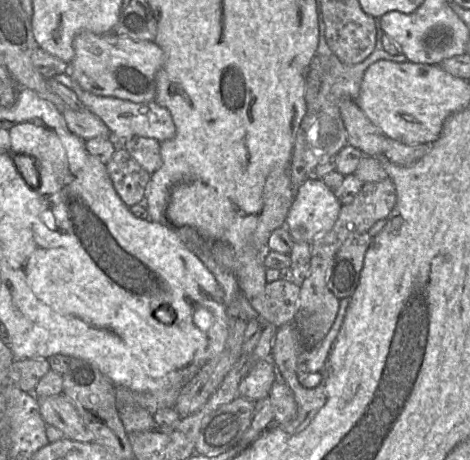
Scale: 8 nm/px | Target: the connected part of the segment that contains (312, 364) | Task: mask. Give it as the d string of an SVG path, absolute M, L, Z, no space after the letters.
M348 297L340 300L336 318L323 341L317 347L310 347L304 352L303 360L307 365L308 373L319 373L322 370L343 323L349 302Z

